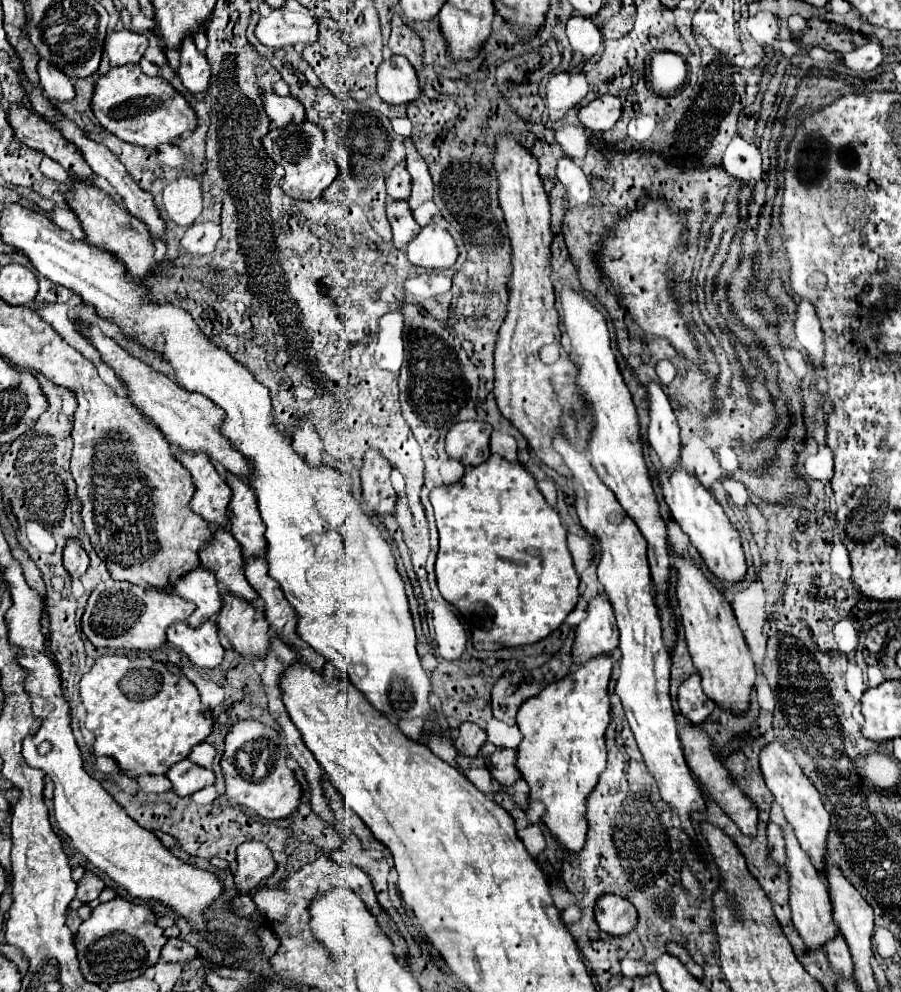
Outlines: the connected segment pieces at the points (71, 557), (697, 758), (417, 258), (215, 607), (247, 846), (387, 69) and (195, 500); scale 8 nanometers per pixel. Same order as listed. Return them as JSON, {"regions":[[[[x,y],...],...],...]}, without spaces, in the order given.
{"regions":[[[[70,540],[68,546],[64,548],[64,568],[68,570],[68,574],[72,574],[72,580],[80,580],[86,574],[88,568],[88,554],[86,550],[80,546],[80,542]]],[[[688,726],[684,728],[684,734],[680,736],[682,746],[684,746],[684,754],[686,754],[686,762],[690,766],[690,770],[698,776],[698,780],[702,782],[702,786],[712,794],[712,798],[716,802],[720,802],[724,806],[724,810],[728,812],[728,816],[732,816],[732,820],[740,826],[740,830],[748,836],[756,834],[756,822],[758,822],[758,810],[752,804],[750,798],[746,798],[740,788],[732,782],[732,778],[728,776],[728,772],[724,770],[724,766],[718,762],[718,756],[712,752],[712,742],[710,738],[698,728],[698,726]]],[[[424,226],[408,244],[408,260],[422,268],[450,268],[458,258],[454,238],[440,226]]],[[[204,568],[192,570],[184,578],[180,578],[174,586],[174,592],[184,600],[190,600],[196,604],[196,612],[192,614],[192,618],[188,618],[188,624],[192,628],[198,628],[200,624],[216,618],[216,614],[224,606],[214,574]]],[[[246,840],[236,850],[236,874],[234,882],[242,892],[254,890],[262,880],[276,872],[276,862],[268,846],[256,840]]],[[[388,56],[378,68],[378,96],[390,106],[402,106],[420,98],[416,70],[404,56]]],[[[176,450],[176,458],[190,470],[194,478],[196,492],[192,496],[190,508],[200,514],[208,524],[214,524],[216,528],[228,528],[230,518],[226,516],[226,508],[232,498],[228,482],[216,472],[206,454],[190,456]]]]}

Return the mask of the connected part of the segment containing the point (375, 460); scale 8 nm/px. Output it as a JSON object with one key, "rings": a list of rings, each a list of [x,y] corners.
{"rings":[[[374,450],[366,452],[362,474],[362,498],[366,506],[378,516],[390,516],[396,512],[396,492],[390,484],[390,464]]]}

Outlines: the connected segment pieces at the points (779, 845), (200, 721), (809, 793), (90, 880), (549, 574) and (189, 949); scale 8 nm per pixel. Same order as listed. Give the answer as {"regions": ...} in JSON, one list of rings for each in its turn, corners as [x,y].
{"regions":[[[[768,824],[768,856],[774,864],[782,866],[786,862],[786,854],[784,854],[784,838],[780,834],[780,826],[778,824]]],[[[106,654],[82,676],[80,696],[86,708],[84,726],[96,736],[94,754],[114,758],[122,774],[138,778],[168,772],[166,776],[174,784],[172,790],[182,798],[214,784],[212,770],[184,760],[212,732],[212,714],[202,706],[196,686],[178,666],[152,658]]],[[[770,742],[760,752],[760,770],[766,780],[768,790],[774,794],[774,800],[782,806],[786,820],[796,832],[796,838],[800,846],[808,852],[810,860],[822,872],[824,856],[826,856],[826,834],[830,828],[830,816],[822,804],[822,798],[814,784],[808,780],[808,776],[802,772],[798,762],[794,760],[794,754],[782,744],[782,742]]],[[[86,872],[86,876],[80,880],[78,884],[78,892],[76,892],[76,898],[84,904],[96,900],[100,896],[100,892],[104,890],[104,882],[96,876],[92,876],[92,872]]],[[[470,420],[452,426],[446,434],[446,452],[450,458],[460,460],[468,470],[456,484],[438,486],[430,492],[440,534],[440,550],[436,558],[438,588],[440,594],[466,618],[476,650],[500,650],[544,640],[574,610],[580,582],[574,570],[574,560],[566,548],[566,528],[558,512],[546,504],[536,488],[534,476],[526,472],[520,462],[490,456],[490,434],[492,426],[488,422]]],[[[168,938],[166,946],[162,948],[162,958],[168,962],[192,962],[198,960],[198,950],[184,942],[182,938]]]]}

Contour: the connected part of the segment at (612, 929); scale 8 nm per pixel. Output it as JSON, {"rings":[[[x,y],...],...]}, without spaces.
{"rings":[[[602,894],[596,900],[594,914],[596,914],[596,924],[600,926],[600,930],[612,936],[630,932],[638,922],[636,908],[626,898],[612,896],[612,894]]]}

